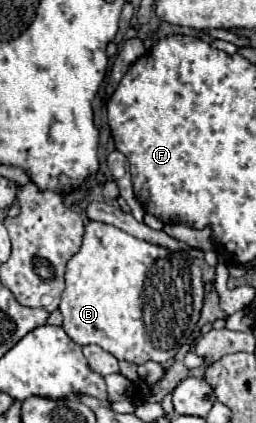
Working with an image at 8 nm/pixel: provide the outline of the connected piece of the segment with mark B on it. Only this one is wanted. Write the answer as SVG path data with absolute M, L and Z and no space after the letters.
M88 222L82 248L66 266L66 288L62 292L58 308L64 316L62 328L76 344L98 344L102 350L110 352L118 360L140 366L148 360L170 362L176 356L200 318L202 300L204 284L200 268L192 270L192 274L190 270L184 270L182 278L180 270L176 272L174 262L164 260L164 250L160 246L138 240L110 224Z

